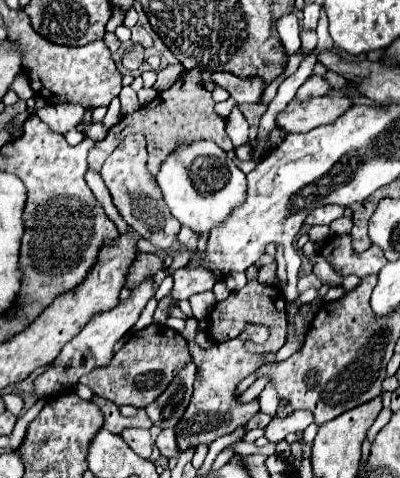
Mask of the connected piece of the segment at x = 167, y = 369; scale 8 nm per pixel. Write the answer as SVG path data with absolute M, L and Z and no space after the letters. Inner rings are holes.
M150 324L148 328L140 330L142 334L134 334L112 358L110 366L92 370L88 376L82 376L80 382L92 388L94 394L100 394L118 406L132 404L132 406L148 406L154 402L162 390L168 388L174 376L192 362L192 356L188 352L186 340L172 328Z

